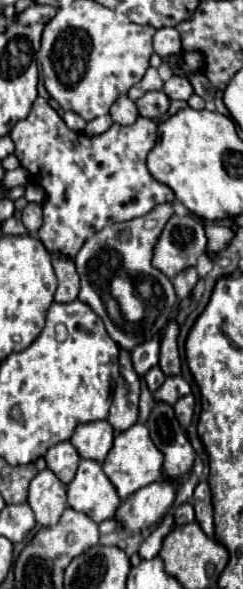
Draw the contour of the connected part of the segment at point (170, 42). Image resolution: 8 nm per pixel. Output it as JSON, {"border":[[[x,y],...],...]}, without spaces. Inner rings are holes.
{"border":[[[159,28],[153,36],[153,48],[161,58],[181,52],[181,36],[175,28]]]}

